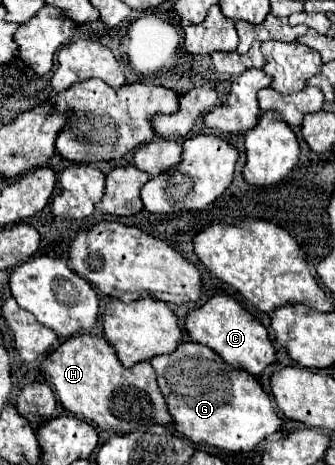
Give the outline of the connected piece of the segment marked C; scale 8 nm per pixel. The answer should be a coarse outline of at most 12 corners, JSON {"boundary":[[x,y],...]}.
{"boundary":[[231,295],[185,317],[193,341],[261,375],[269,331]]}

